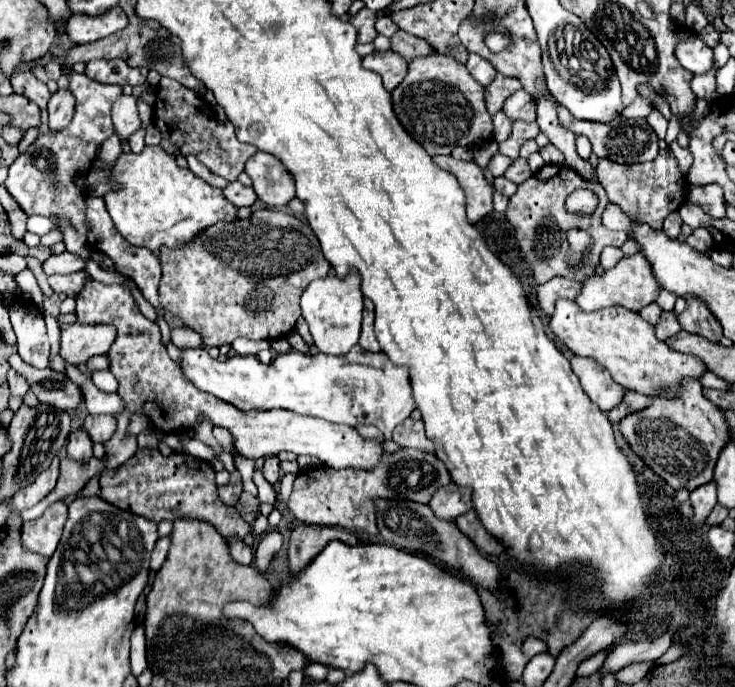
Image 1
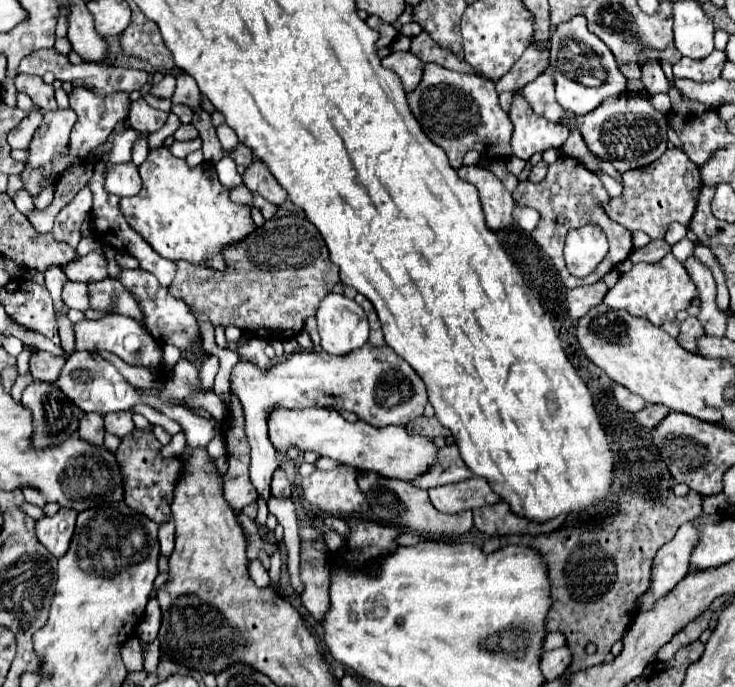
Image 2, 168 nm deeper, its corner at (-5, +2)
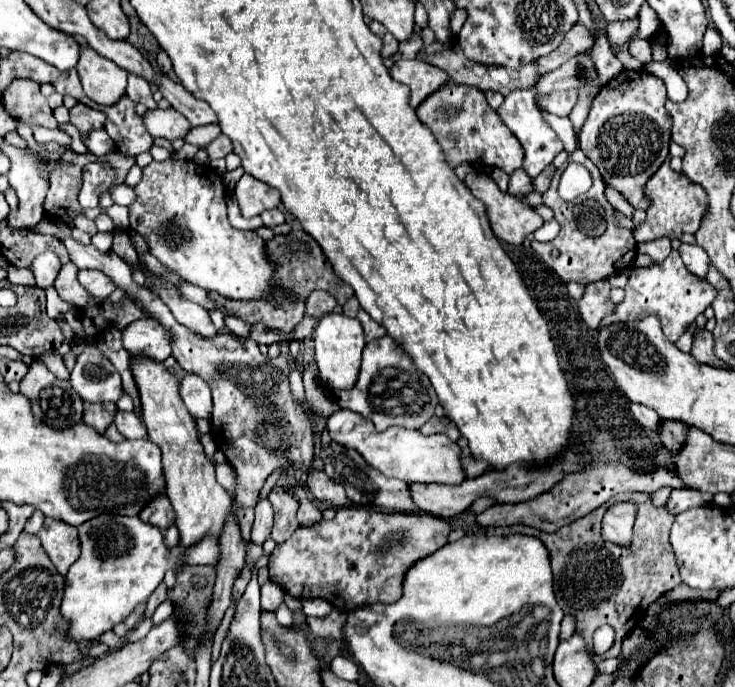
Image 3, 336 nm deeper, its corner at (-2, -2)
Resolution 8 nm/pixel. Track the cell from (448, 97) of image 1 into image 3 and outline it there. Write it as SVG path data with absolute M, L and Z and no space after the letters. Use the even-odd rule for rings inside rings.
M449 81L443 89L431 93L431 97L427 97L427 101L423 101L423 105L419 105L419 109L415 111L419 121L435 135L451 169L465 161L481 161L491 167L501 167L505 173L521 167L523 149L519 141L515 141L515 135L503 125L503 121L499 121L497 111L491 109L481 89L473 89L467 85L463 87Z

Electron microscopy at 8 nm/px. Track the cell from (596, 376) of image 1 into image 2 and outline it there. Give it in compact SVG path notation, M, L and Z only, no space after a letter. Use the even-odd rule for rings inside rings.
M614 385L614 399L618 401L620 407L624 407L626 411L630 413L636 413L636 411L642 411L646 407L646 401L642 401L642 397L630 393L626 387L622 385Z

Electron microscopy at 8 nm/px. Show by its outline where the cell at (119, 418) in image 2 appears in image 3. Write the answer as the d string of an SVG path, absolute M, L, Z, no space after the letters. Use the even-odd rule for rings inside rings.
M115 411L113 423L117 427L117 431L125 437L125 439L141 439L147 435L145 425L137 419L135 413L125 413L125 411Z

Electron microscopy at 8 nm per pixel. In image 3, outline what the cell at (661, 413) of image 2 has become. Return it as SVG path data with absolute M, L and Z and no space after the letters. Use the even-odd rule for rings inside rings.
M663 419L663 429L659 429L659 439L661 439L661 443L663 443L665 449L669 449L671 453L675 453L683 445L685 433L687 433L687 425L685 423Z

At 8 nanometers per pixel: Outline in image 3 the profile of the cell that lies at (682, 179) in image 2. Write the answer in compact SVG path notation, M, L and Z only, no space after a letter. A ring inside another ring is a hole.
M667 157L667 161L657 169L657 173L645 185L645 197L649 199L649 207L645 221L633 229L633 237L637 243L647 243L659 239L661 235L675 239L681 233L695 233L699 229L701 217L707 211L707 195L703 187L689 181L683 173L679 175L677 171L673 171L669 159L671 157Z

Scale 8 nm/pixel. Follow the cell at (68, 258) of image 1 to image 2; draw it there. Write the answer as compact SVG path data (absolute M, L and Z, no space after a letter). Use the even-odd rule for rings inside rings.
M96 251L74 259L70 265L64 265L62 269L70 281L94 283L94 281L102 281L108 277L108 263L104 255Z

